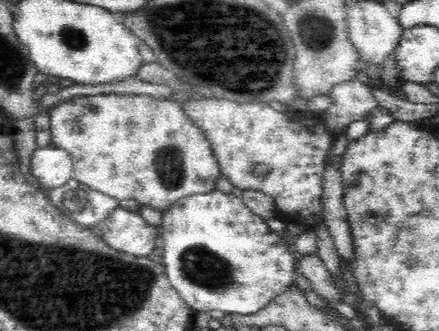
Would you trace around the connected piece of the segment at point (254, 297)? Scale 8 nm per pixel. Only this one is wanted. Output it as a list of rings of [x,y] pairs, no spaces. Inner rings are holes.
[[[215,189],[210,192],[188,195],[187,197],[181,198],[179,201],[175,201],[171,207],[163,211],[160,225],[161,234],[159,235],[164,239],[162,246],[164,252],[161,262],[166,267],[166,274],[171,285],[178,291],[178,294],[195,313],[199,311],[209,312],[217,309],[217,311],[223,311],[225,314],[251,315],[257,313],[257,311],[261,311],[265,305],[269,305],[269,303],[271,303],[275,297],[279,297],[281,293],[285,293],[291,285],[297,284],[297,273],[299,272],[296,266],[297,254],[289,251],[288,243],[283,240],[281,234],[271,231],[271,228],[267,225],[267,222],[265,222],[265,218],[249,210],[245,202],[243,202],[243,198],[234,195],[232,192],[223,192]]]

